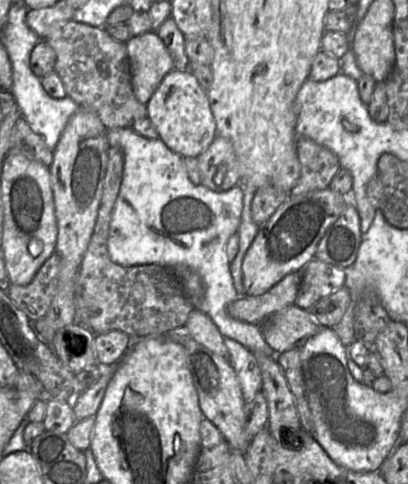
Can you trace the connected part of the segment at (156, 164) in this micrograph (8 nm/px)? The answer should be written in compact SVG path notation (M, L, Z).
M132 128L107 129L107 139L110 147L120 148L124 155L122 182L109 227L107 249L110 259L125 267L160 264L172 269L179 264L189 266L200 275L204 287L204 296L198 303L193 304L194 308L206 313L222 336L239 342L253 353L275 356L276 353L265 342L260 325L234 319L227 311L227 306L240 297L230 272L226 244L230 236L239 229L243 209L243 185L237 184L226 191L217 192L202 184L193 184L180 155L170 150L161 139L145 138Z

